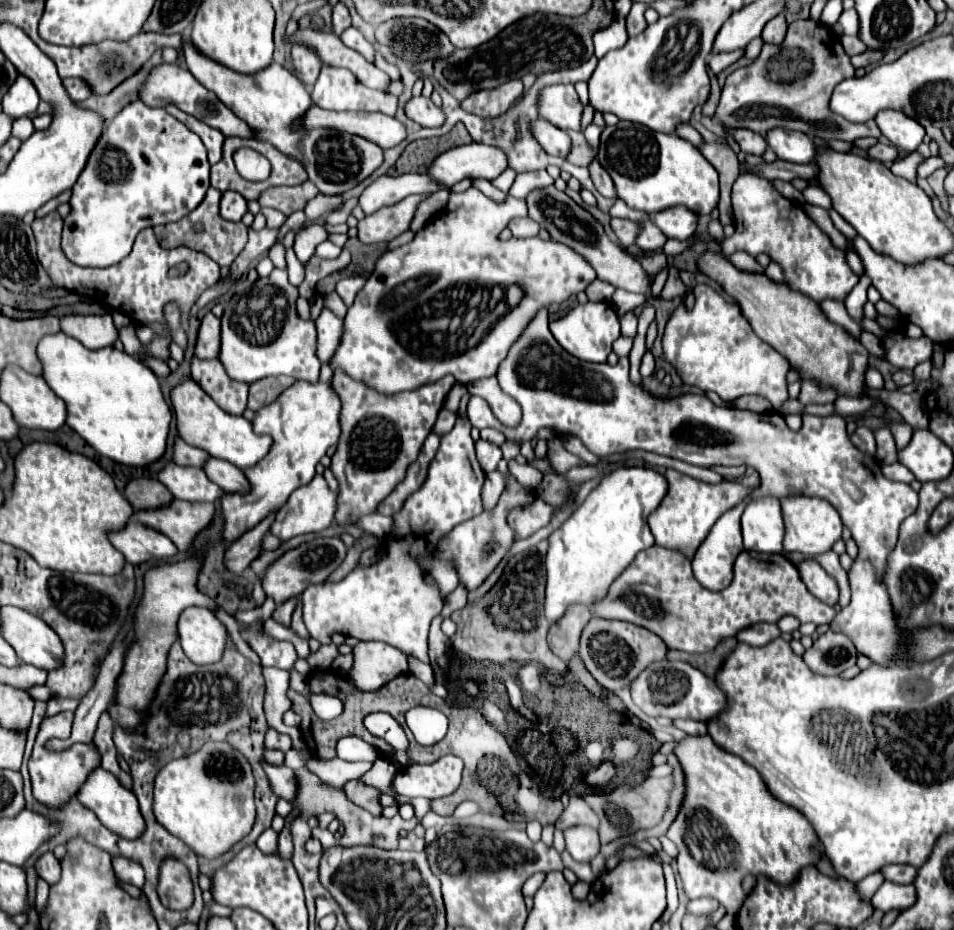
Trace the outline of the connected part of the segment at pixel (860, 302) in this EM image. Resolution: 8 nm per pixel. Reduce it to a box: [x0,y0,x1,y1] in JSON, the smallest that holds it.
[846,274,870,322]

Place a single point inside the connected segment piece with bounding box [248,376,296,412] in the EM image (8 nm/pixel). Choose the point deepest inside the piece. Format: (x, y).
(262, 391)

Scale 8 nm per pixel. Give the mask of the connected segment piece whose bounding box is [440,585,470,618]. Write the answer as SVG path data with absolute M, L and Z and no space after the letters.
M459 585L454 592L447 596L447 600L443 605L440 615L442 618L448 618L451 614L466 606L468 601L468 595L470 592L467 591L462 585Z

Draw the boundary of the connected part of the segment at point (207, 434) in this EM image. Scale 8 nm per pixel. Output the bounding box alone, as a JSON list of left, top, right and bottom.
[170,380,272,470]

